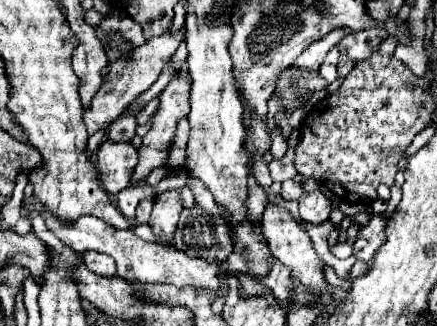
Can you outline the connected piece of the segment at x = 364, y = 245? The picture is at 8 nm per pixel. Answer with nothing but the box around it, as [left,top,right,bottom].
[354,214,388,262]

